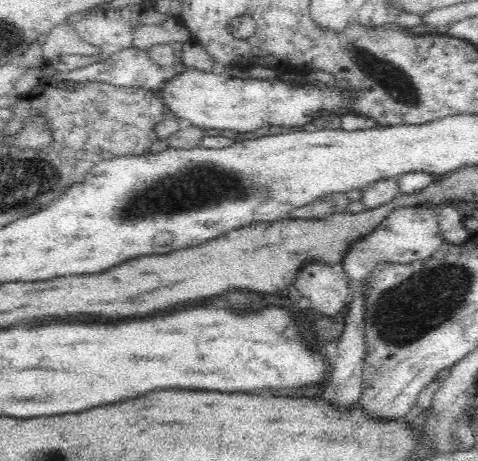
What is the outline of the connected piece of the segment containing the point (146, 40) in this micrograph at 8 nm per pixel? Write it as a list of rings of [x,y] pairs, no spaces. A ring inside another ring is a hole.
[[[169,16],[166,22],[159,25],[140,24],[132,30],[131,44],[144,52],[148,52],[157,44],[173,44],[191,39],[190,31],[179,20]]]

